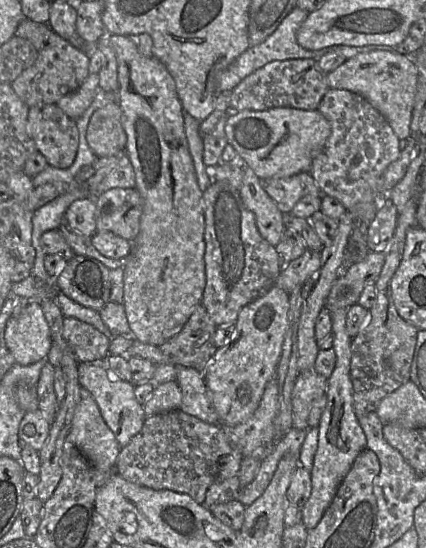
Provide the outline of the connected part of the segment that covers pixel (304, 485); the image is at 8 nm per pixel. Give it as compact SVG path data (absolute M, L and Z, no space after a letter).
M297 466L284 499L284 525L290 527L302 522L302 509L311 494L311 473Z

